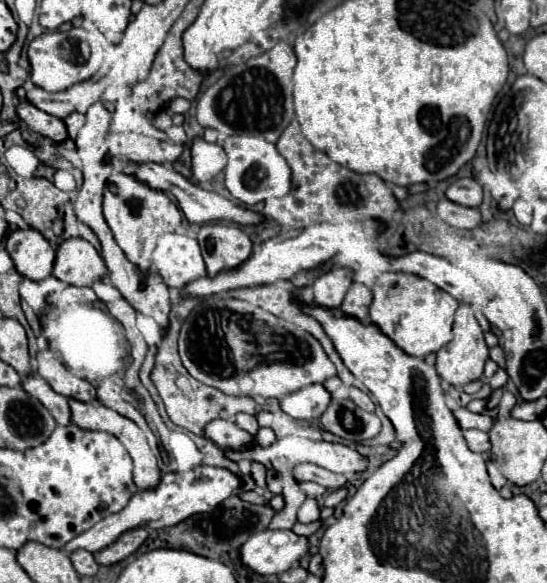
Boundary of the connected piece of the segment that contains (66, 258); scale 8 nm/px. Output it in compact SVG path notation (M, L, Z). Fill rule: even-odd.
M83 238L63 240L55 252L51 276L71 286L91 286L107 274L107 266L99 252Z

